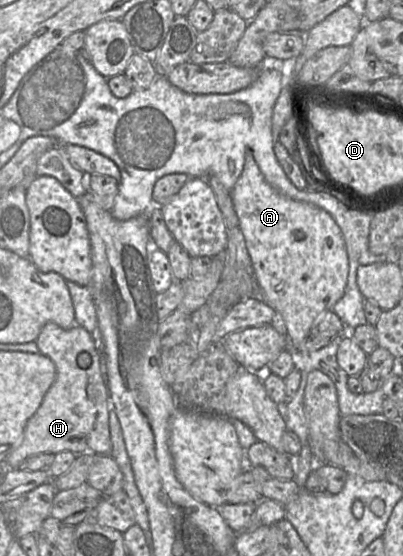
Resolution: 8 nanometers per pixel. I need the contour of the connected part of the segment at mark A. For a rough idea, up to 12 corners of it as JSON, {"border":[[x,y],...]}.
{"border":[[250,150],[230,195],[258,295],[291,349],[344,295],[325,210],[272,187]]}

